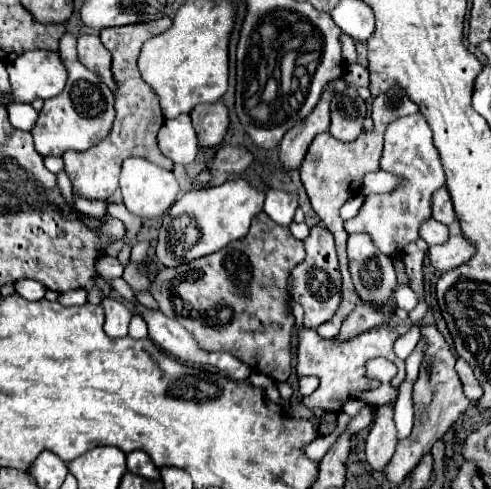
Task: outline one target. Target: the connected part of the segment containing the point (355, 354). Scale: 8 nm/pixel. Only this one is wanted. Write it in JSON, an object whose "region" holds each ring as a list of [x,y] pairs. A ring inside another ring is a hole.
{"region":[[[292,302],[292,314],[294,314],[294,318],[296,318],[296,324],[300,326],[298,354],[296,354],[296,360],[298,360],[296,372],[298,372],[300,376],[316,376],[316,378],[320,380],[320,386],[314,390],[314,394],[310,394],[310,396],[304,398],[304,404],[306,404],[308,408],[320,406],[320,408],[324,408],[324,410],[330,412],[330,408],[336,408],[338,404],[356,398],[358,392],[378,388],[380,382],[374,380],[374,378],[368,378],[366,372],[364,372],[366,362],[372,360],[372,358],[378,358],[378,356],[384,356],[384,358],[388,358],[390,362],[396,364],[398,374],[394,376],[392,382],[400,384],[400,382],[404,380],[404,376],[406,376],[404,360],[400,360],[400,358],[394,354],[394,350],[392,350],[392,346],[394,346],[394,342],[396,342],[396,338],[398,338],[398,334],[396,334],[392,328],[382,326],[382,328],[378,328],[378,330],[362,332],[362,334],[358,334],[358,336],[350,338],[350,340],[322,338],[316,330],[308,330],[308,328],[302,326],[302,314],[304,314],[304,312],[302,312],[302,306],[300,306],[300,304]],[[330,398],[340,398],[340,400],[334,402],[336,406],[330,406]]]}

